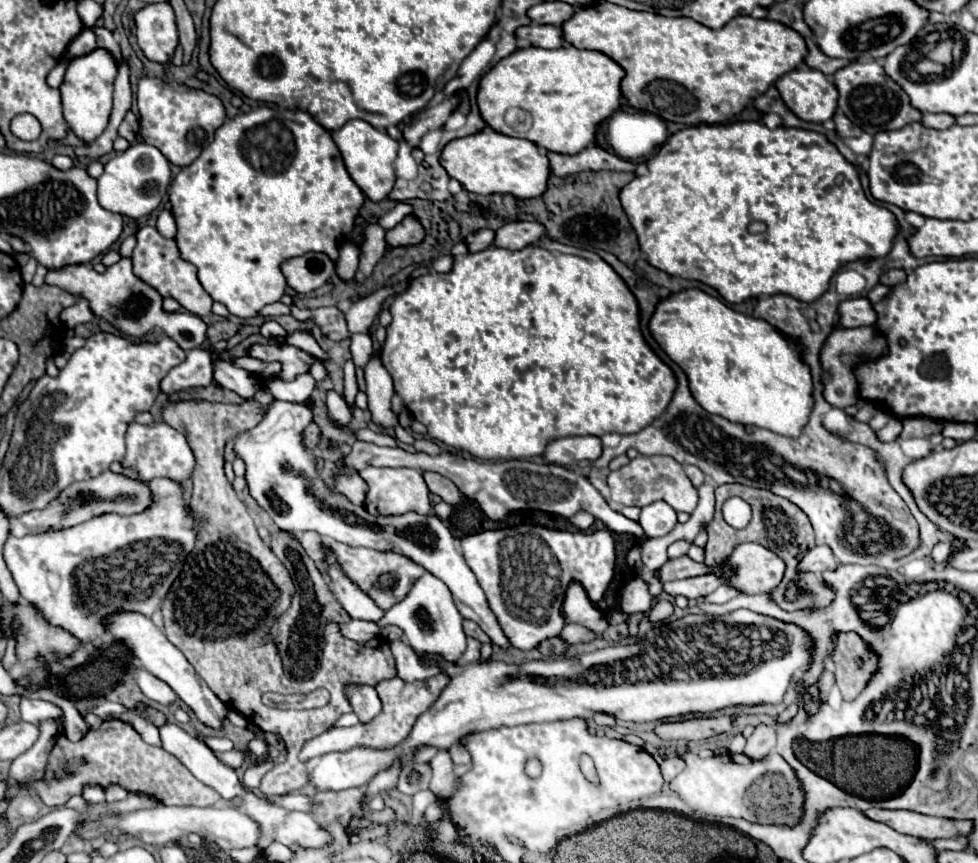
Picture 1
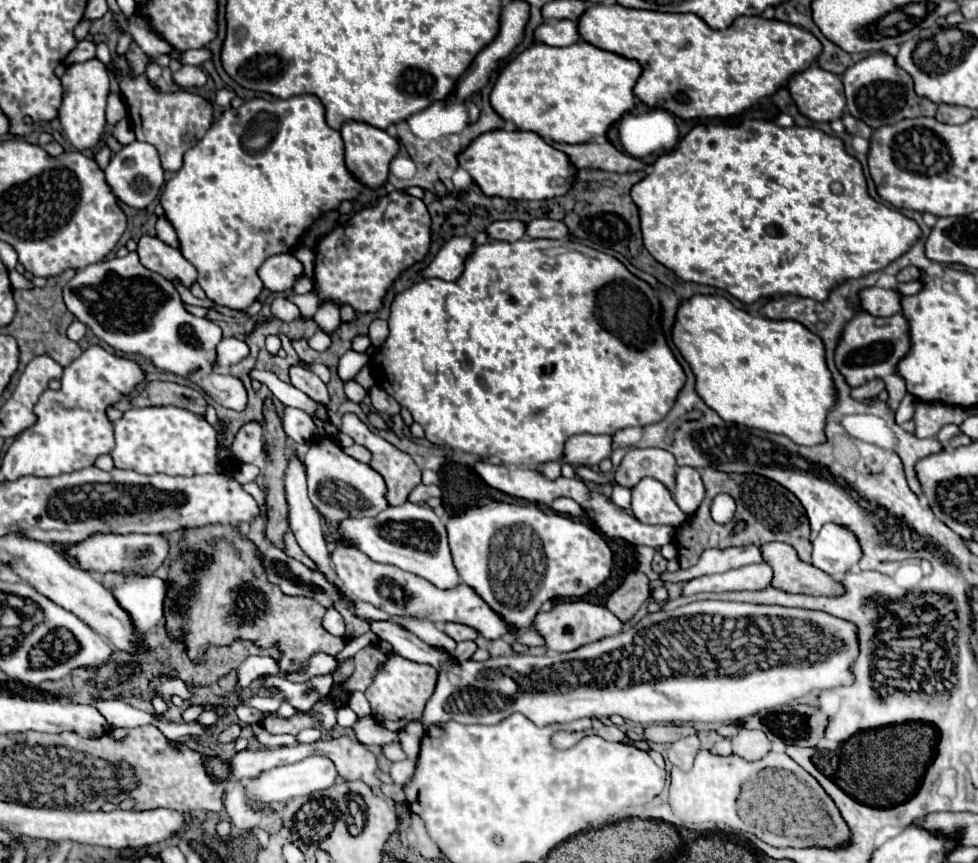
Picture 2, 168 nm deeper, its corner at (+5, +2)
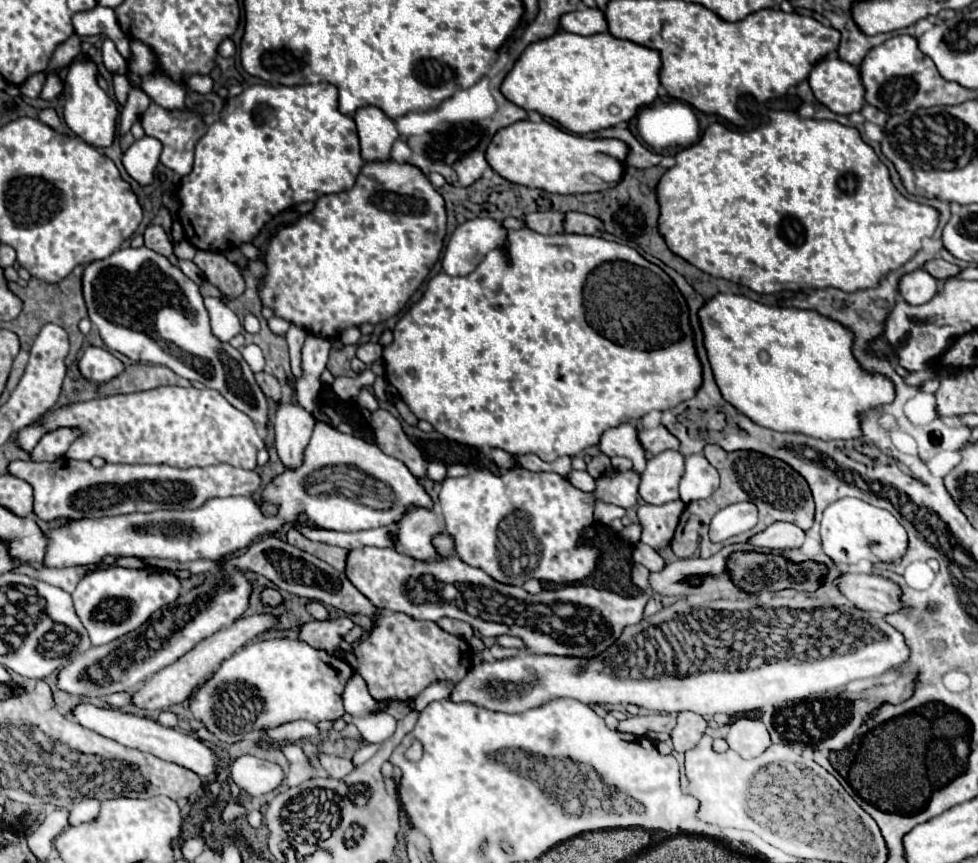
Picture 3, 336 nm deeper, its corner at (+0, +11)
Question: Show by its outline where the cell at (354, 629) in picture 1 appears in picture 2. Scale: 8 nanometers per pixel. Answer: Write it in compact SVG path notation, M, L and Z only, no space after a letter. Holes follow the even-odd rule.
M327 610L325 612L325 618L323 618L323 626L329 634L333 636L345 636L345 622L341 618L341 614L337 610Z

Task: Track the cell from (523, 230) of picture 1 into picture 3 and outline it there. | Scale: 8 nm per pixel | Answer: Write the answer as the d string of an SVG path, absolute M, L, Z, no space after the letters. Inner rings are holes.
M566 213L566 223L564 223L568 233L580 233L580 235L596 235L602 229L602 221L598 217L586 215L586 213Z

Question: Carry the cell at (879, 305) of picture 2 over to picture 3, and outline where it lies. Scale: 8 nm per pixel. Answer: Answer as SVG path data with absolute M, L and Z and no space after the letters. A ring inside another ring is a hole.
M914 271L900 279L900 295L910 305L922 305L938 293L938 279L926 271Z

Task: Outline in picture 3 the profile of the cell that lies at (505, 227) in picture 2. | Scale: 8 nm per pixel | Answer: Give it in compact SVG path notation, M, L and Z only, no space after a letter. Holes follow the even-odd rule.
M542 211L542 213L524 215L528 229L532 229L536 233L546 233L546 235L564 233L564 219L566 219L566 215L560 211Z

